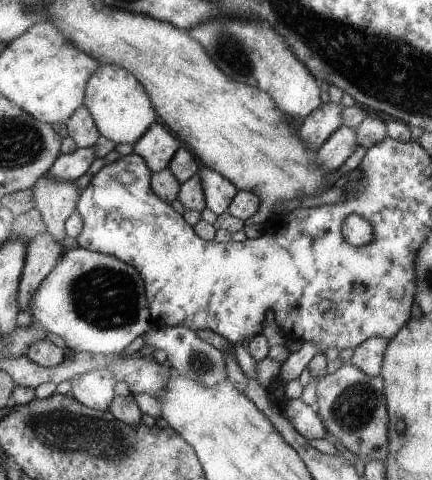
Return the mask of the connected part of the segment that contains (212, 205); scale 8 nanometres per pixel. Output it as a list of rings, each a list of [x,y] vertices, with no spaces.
[[[201,165],[198,170],[202,180],[202,189],[206,207],[219,216],[232,204],[233,197],[239,192],[238,188],[220,171]]]

